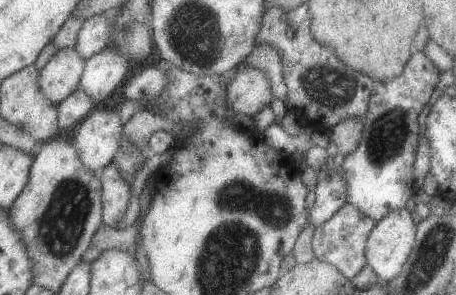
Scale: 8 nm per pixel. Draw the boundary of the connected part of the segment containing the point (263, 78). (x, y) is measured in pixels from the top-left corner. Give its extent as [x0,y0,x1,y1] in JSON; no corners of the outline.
[229,62,276,116]

